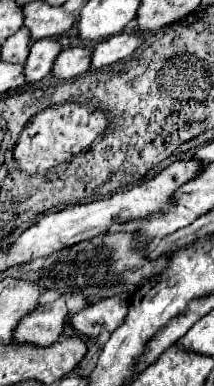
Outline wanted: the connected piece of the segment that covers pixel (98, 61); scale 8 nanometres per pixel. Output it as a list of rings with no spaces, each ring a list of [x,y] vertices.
[[[115,34],[103,42],[97,42],[91,54],[91,70],[99,70],[111,62],[130,57],[137,46],[139,38],[135,34]]]

